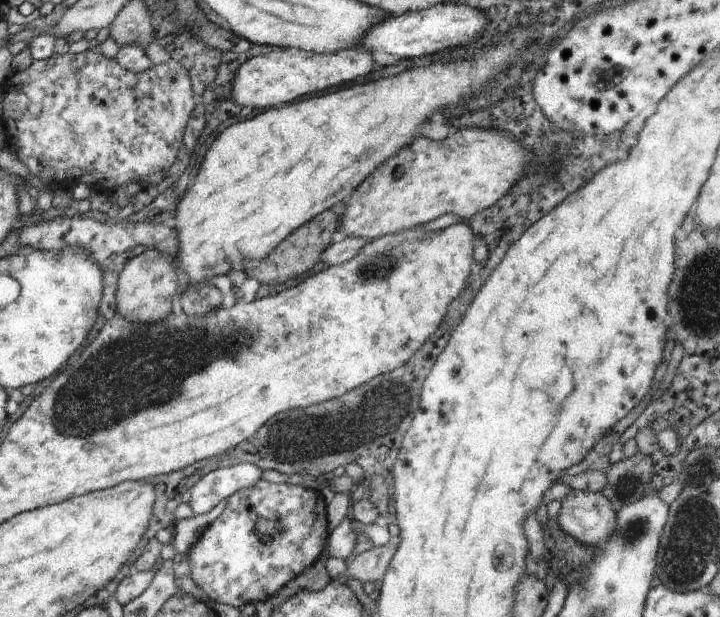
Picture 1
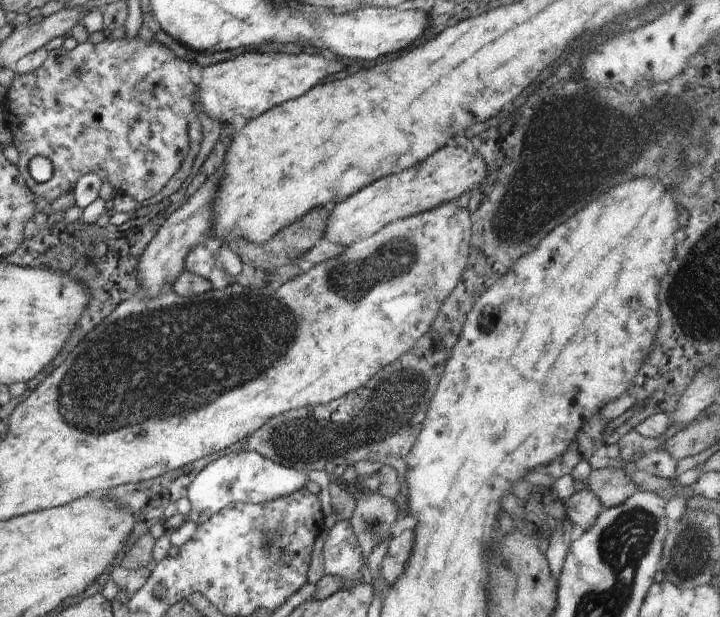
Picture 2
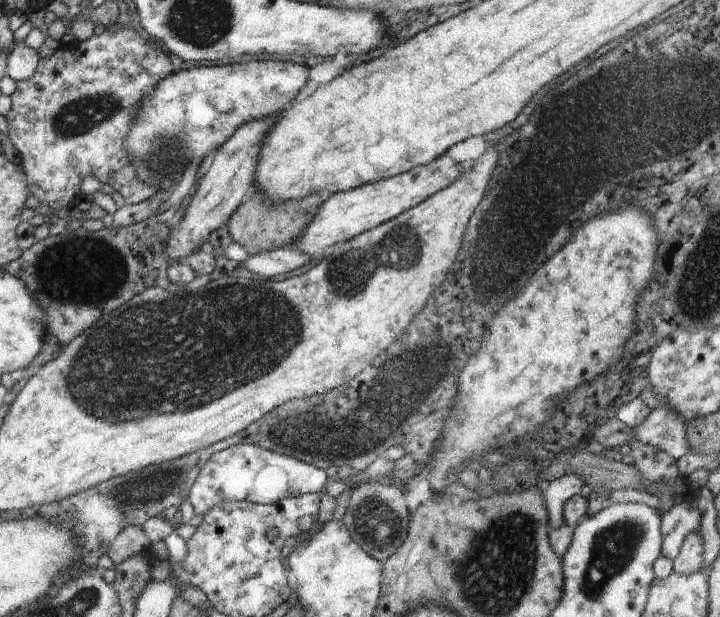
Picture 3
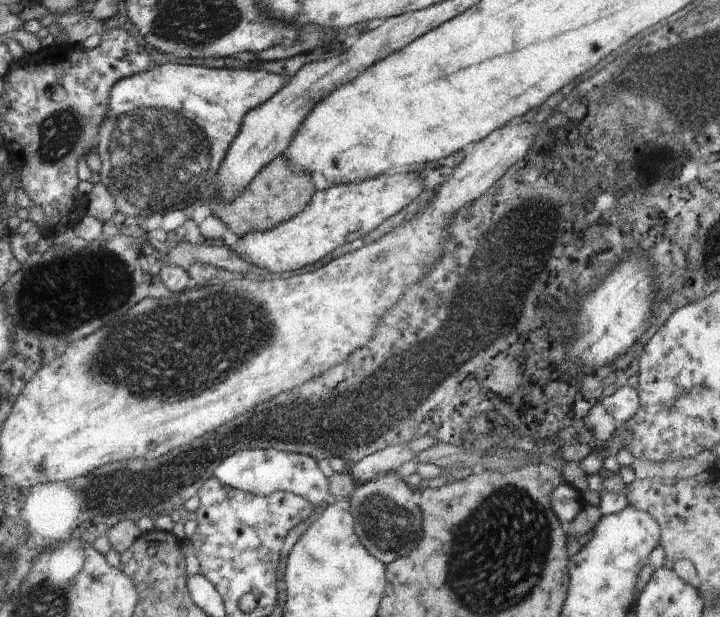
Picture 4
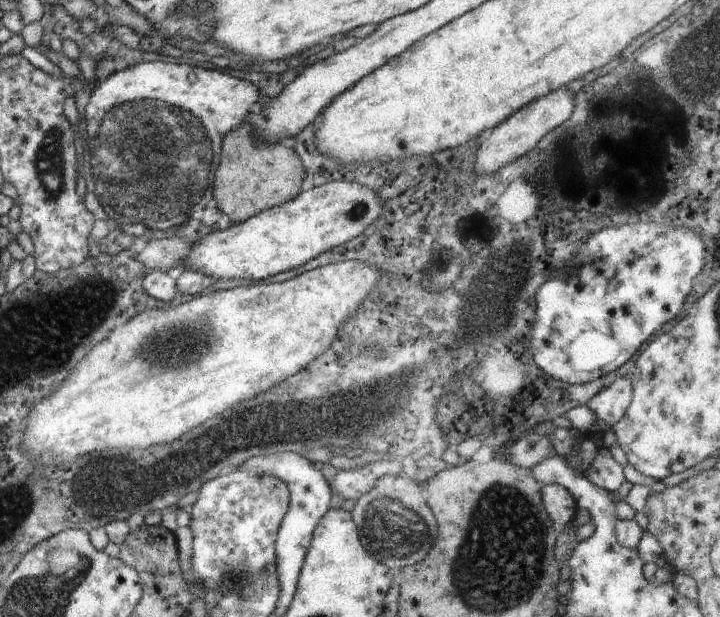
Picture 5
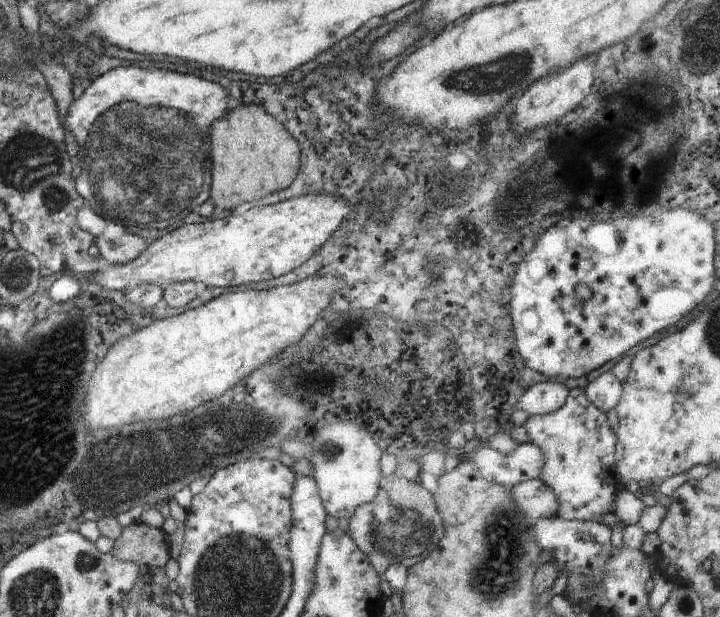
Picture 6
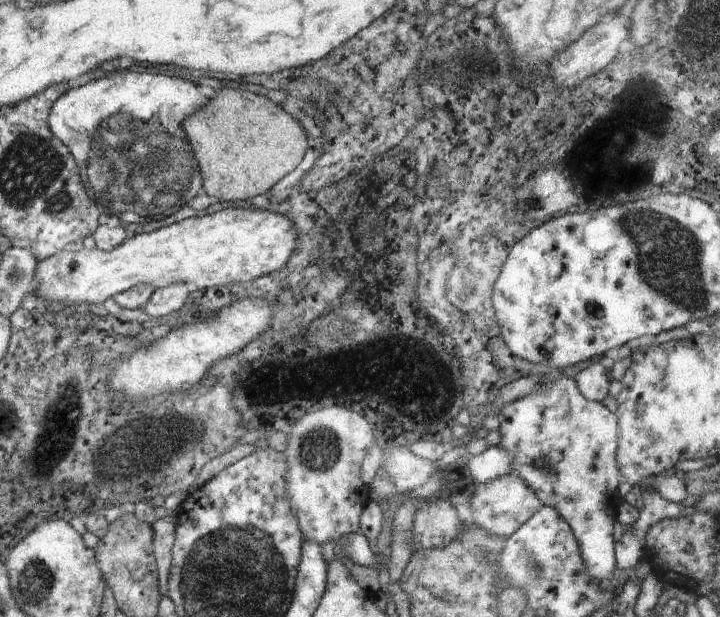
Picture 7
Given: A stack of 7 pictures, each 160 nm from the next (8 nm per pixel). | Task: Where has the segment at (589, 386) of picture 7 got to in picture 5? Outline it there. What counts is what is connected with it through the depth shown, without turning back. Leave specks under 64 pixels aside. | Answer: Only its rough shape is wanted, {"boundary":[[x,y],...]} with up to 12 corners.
{"boundary":[[614,380],[588,400],[598,420],[613,427],[632,400],[632,384]]}

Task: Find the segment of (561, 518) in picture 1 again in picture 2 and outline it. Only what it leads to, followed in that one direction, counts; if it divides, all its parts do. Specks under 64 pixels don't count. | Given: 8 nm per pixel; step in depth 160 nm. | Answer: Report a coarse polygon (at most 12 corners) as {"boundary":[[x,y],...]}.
{"boundary":[[590,489],[563,504],[566,520],[586,532],[604,506]]}

